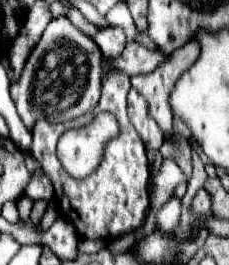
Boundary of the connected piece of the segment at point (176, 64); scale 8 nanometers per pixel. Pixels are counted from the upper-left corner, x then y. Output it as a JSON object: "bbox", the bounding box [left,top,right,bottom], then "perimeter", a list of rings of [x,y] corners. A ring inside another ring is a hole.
{"bbox":[130,41,200,133],"perimeter":[[[190,41],[188,45],[170,53],[168,59],[154,73],[130,77],[132,87],[148,101],[150,115],[156,119],[156,123],[164,133],[172,131],[172,109],[168,105],[168,95],[172,91],[172,85],[178,81],[184,69],[192,67],[198,55],[200,55],[200,45],[196,45],[196,41]]]}

